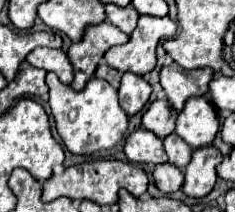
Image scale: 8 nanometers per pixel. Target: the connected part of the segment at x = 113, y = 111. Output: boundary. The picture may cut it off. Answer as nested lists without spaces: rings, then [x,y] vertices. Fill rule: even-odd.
[[[47,73],[49,85],[49,107],[55,119],[57,133],[61,135],[65,147],[75,155],[91,155],[95,151],[115,147],[127,133],[127,113],[121,109],[117,99],[117,89],[107,81],[93,77],[83,91],[73,91],[71,85],[63,85],[55,73]]]

